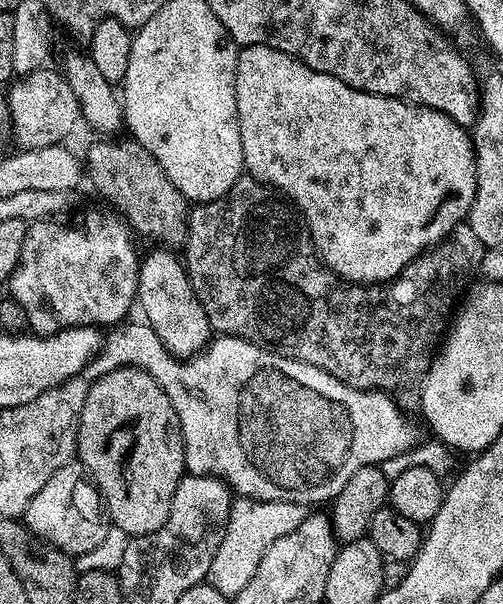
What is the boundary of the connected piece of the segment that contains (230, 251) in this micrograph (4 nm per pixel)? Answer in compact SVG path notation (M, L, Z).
M241 177L226 194L214 201L195 204L188 212L187 221L188 236L182 244L182 255L186 260L188 276L192 282L194 293L198 297L198 301L202 301L202 309L206 309L206 317L210 321L213 332L220 335L233 335L239 339L256 343L260 347L267 347L269 351L276 351L279 355L314 365L318 369L338 377L338 381L342 381L351 387L357 387L359 391L375 389L385 393L395 393L394 398L401 405L417 402L417 392L424 382L424 375L432 363L434 352L453 318L454 308L457 306L458 300L465 294L469 284L473 282L472 274L475 273L476 275L481 270L481 263L486 250L482 241L478 241L474 229L470 229L467 225L461 225L454 228L443 243L437 243L436 246L428 248L413 263L406 265L406 269L402 269L402 273L395 279L379 285L347 283L320 262L320 257L316 254L316 246L312 243L312 235L308 232L308 225L299 210L275 187L269 187L266 183L259 183L258 180L251 177Z

